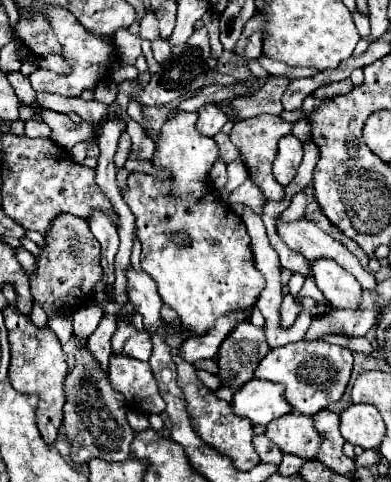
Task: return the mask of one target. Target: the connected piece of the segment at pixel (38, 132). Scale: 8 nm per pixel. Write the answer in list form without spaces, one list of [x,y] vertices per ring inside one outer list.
[[[27,120],[25,122],[25,134],[31,138],[49,138],[51,130],[47,128],[45,122],[37,122],[37,120]]]

